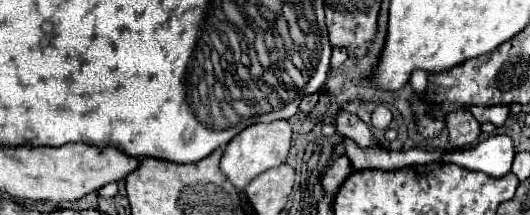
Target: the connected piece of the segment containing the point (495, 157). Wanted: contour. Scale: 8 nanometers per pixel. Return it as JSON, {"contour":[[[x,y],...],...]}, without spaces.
{"contour":[[[491,135],[471,149],[443,153],[443,161],[469,171],[481,171],[489,177],[503,177],[511,171],[513,155],[513,141],[507,135]]]}

